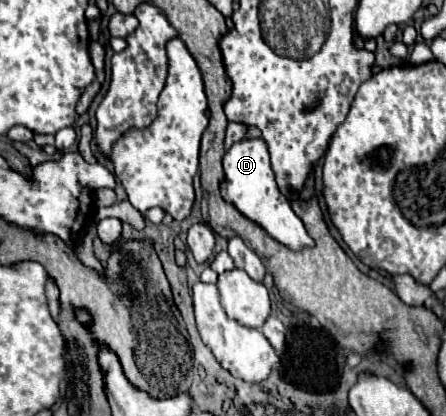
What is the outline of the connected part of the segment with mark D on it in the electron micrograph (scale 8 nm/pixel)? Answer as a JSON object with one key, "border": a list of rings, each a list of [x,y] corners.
{"border":[[[243,138],[235,142],[223,156],[223,172],[225,178],[221,182],[221,196],[229,204],[233,204],[243,216],[259,224],[273,240],[283,246],[299,252],[303,248],[311,248],[315,242],[307,234],[301,218],[293,212],[289,200],[279,192],[275,182],[275,172],[269,162],[269,150],[265,140],[259,138]]]}

